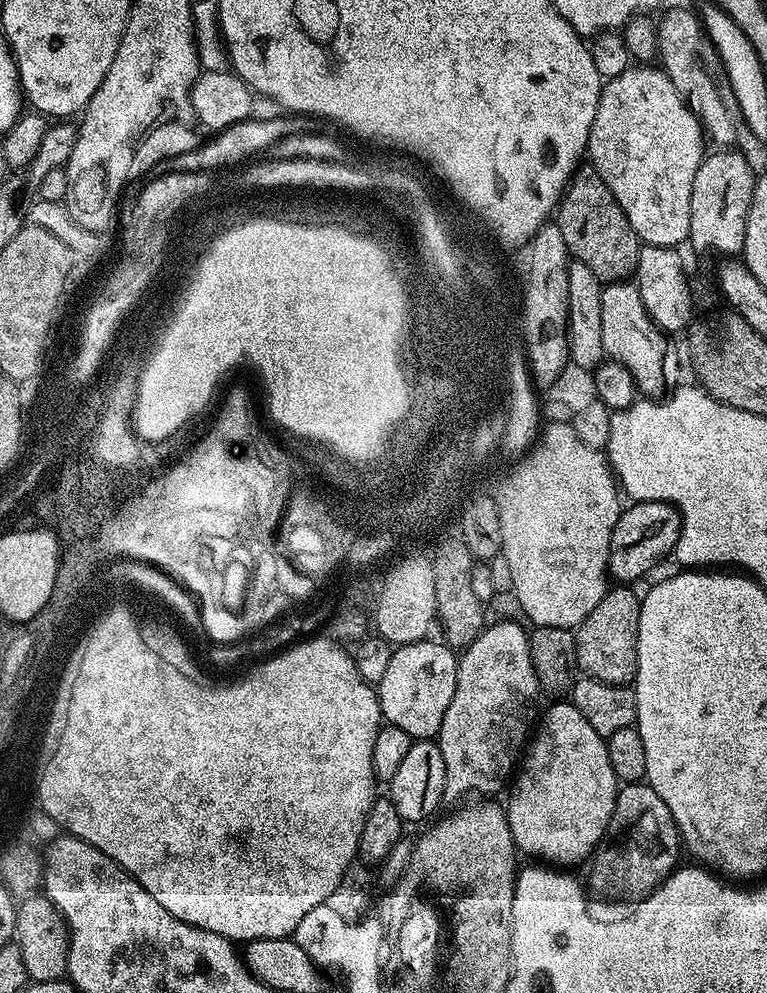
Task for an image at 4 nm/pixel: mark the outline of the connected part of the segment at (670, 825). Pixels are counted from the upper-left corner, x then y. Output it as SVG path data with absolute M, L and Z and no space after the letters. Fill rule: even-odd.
M646 782L624 784L616 793L614 814L612 821L608 823L608 835L590 857L592 869L588 872L588 880L586 876L587 887L591 891L593 888L600 896L643 897L672 875L680 852L682 856L680 832L676 829L670 810L666 810L666 802L662 802L662 798L658 798L658 794L654 794L654 790Z

